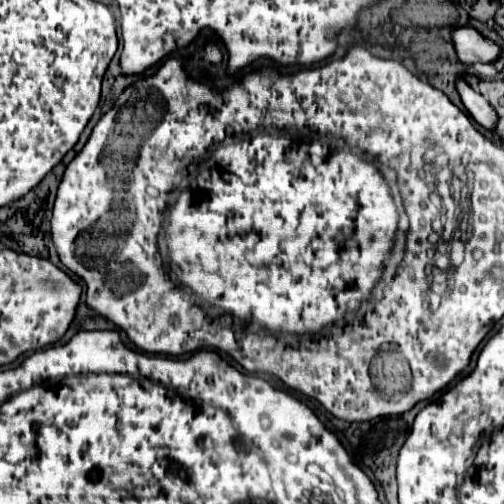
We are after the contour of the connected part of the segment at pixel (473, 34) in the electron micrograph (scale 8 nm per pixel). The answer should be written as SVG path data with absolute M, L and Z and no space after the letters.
M458 27L454 31L454 45L460 61L468 65L494 63L502 53L500 43L484 37L474 27Z

